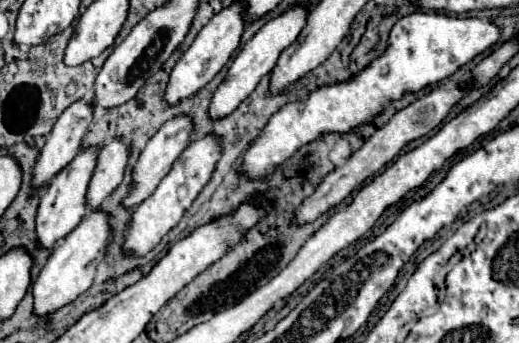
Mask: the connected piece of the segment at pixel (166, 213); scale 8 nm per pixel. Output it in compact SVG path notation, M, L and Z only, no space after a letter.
M201 135L181 153L175 161L169 175L159 183L159 187L135 209L131 225L125 235L125 249L135 255L145 255L151 251L183 217L185 209L193 203L199 191L207 185L215 171L215 163L219 161L219 135Z

